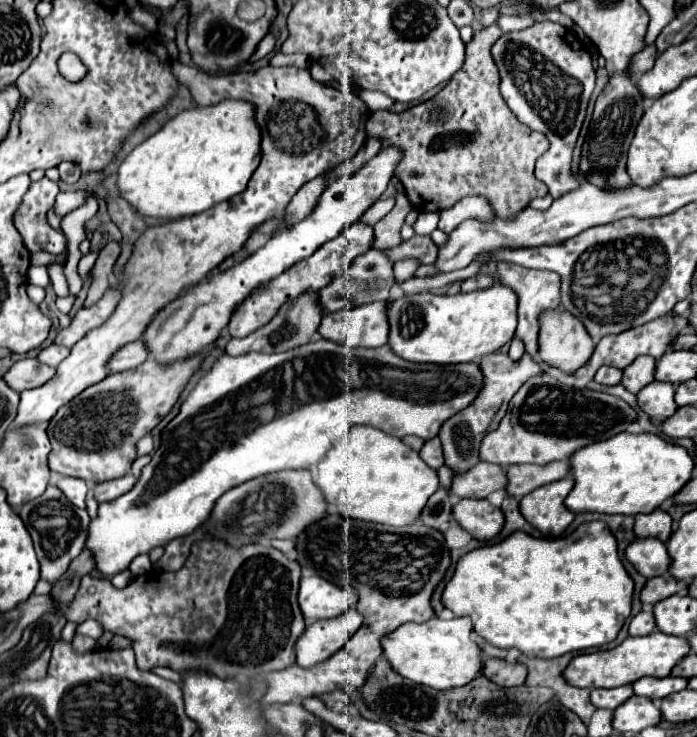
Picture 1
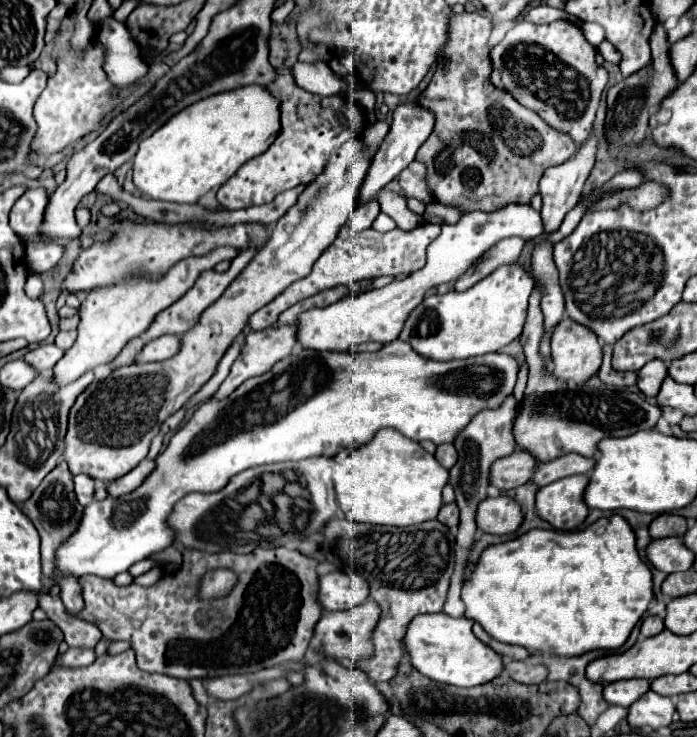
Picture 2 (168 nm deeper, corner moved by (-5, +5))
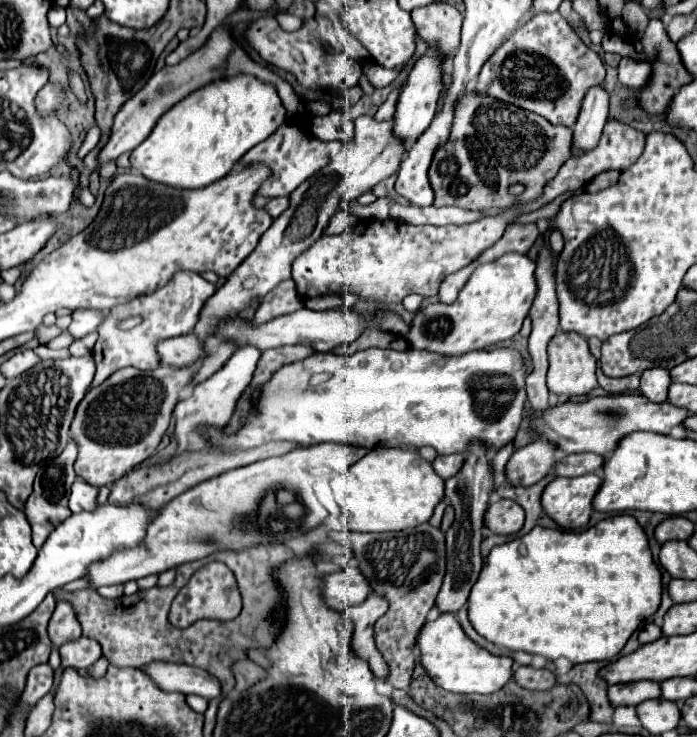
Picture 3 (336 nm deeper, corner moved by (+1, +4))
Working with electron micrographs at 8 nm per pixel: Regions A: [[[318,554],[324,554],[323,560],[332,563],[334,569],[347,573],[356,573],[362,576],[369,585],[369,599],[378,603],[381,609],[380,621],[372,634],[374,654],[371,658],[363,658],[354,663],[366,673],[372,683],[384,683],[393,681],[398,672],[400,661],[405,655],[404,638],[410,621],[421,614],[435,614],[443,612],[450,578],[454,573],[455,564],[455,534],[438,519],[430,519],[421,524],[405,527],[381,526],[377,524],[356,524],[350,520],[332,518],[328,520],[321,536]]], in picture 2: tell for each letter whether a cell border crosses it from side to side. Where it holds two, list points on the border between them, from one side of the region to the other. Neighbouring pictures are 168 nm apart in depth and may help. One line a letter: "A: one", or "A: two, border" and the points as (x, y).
A: one

